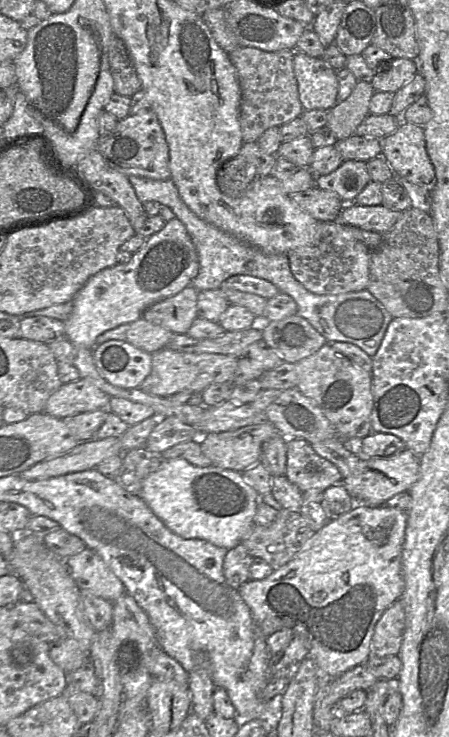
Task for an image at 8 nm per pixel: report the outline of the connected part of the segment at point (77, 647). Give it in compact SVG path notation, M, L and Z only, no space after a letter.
M66 638L58 643L49 643L51 660L66 673L73 672L89 664L90 651L86 643Z

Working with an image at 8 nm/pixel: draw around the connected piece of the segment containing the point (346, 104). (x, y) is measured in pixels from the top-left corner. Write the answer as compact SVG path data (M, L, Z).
M358 81L352 93L329 110L325 127L331 130L338 140L354 135L356 128L370 114L369 104L374 93L375 90L371 83Z

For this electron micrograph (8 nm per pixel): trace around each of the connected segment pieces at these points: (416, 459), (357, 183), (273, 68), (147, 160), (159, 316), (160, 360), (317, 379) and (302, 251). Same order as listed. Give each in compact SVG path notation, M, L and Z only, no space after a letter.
M410 450L389 457L376 457L361 459L356 472L346 478L342 478L342 484L355 504L366 506L379 506L384 504L392 496L408 491L417 481L420 475L420 455Z
M344 161L330 174L316 176L315 187L336 193L345 203L354 203L358 194L371 182L366 162Z
M238 47L229 53L241 88L240 126L243 144L257 141L269 128L292 121L299 117L302 107L293 71L295 50L267 52L255 47Z
M151 108L119 120L110 133L99 136L98 150L110 167L126 176L171 179L169 146L158 117Z
M188 286L174 296L146 308L141 318L161 326L174 335L186 334L197 316L198 291Z
M163 348L152 355L151 372L140 385L150 395L169 398L179 392L202 393L210 384L230 383L237 368L238 357L211 353L185 353Z
M325 344L313 355L296 363L298 382L296 389L312 399L344 439L362 439L370 434L370 415L373 408L371 372L355 365Z
M338 220L323 221L322 238L319 242L287 253L291 272L306 290L317 295L338 295L365 290L369 282L371 250L360 240L360 228Z

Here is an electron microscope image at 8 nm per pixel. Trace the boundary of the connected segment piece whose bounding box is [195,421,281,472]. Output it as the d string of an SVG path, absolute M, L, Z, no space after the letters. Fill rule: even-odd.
M265 421L236 430L200 435L195 441L200 443L202 453L211 460L212 466L245 472L260 462L262 445L278 433L281 434L273 424Z

